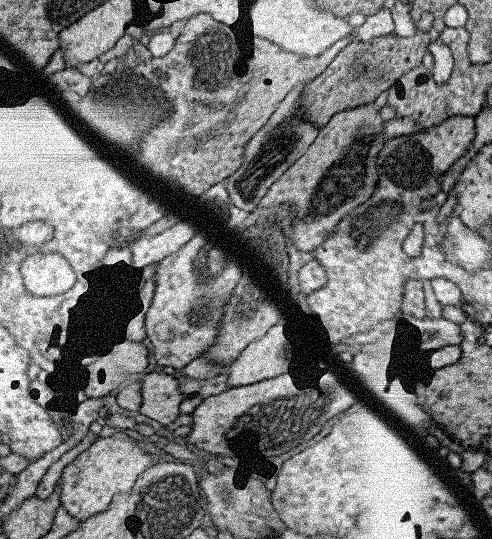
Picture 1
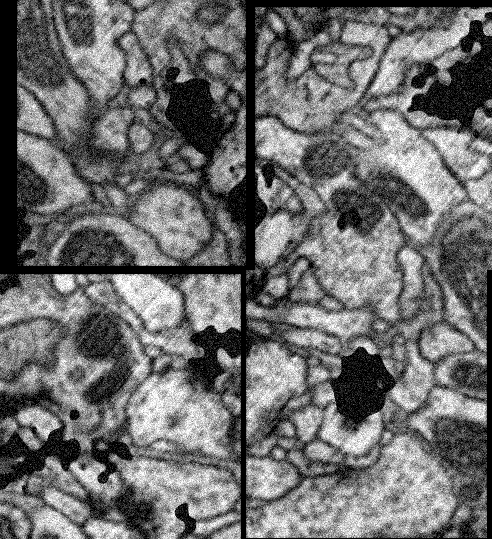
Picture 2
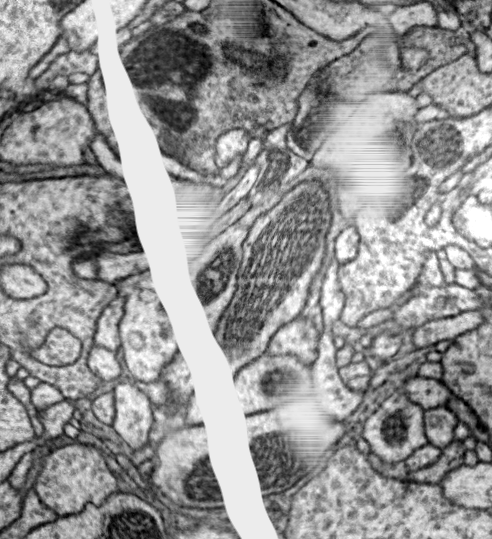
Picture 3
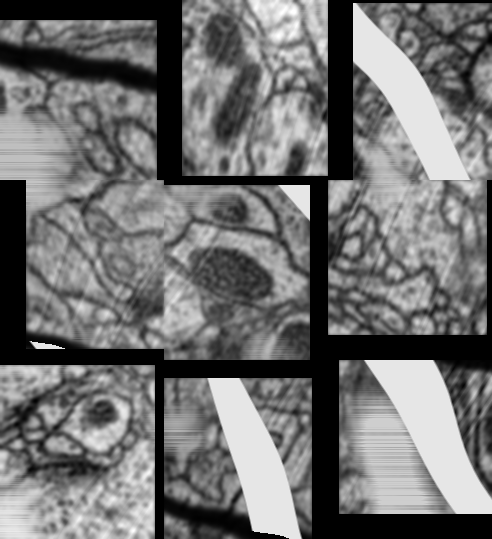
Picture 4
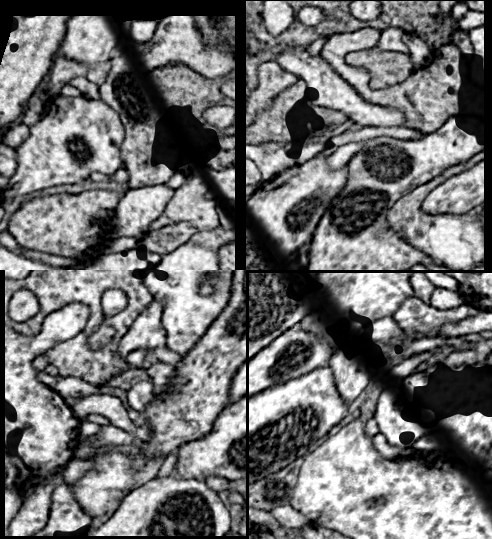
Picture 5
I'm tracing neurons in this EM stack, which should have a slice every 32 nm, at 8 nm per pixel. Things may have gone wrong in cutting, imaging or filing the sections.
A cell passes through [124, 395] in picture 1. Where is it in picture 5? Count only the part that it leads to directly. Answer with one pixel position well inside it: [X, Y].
[142, 392]

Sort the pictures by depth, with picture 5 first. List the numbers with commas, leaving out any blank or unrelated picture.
5, 4, 2, 3, 1

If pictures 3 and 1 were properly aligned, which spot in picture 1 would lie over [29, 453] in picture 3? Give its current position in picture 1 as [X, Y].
[56, 462]

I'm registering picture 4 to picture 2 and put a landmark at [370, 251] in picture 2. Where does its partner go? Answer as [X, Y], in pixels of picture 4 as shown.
[418, 202]

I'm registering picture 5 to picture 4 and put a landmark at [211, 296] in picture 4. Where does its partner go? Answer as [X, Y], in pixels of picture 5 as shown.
[290, 470]

